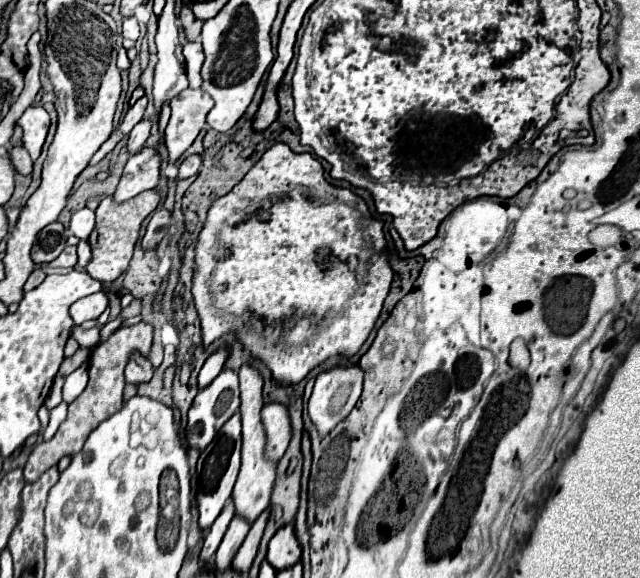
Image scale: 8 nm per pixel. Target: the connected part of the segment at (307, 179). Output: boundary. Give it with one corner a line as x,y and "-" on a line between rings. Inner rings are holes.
278,142
278,144
274,144
274,146
272,146
272,148
268,148
268,150
266,150
266,152
264,152
264,156
262,156
262,158
260,158
260,162
258,162
258,164
256,164
256,166
254,166
254,168
252,168
252,170
250,170
250,172
248,172
248,174
246,174
246,176
244,176
244,180
242,180
242,182
240,182
240,184
236,184
236,186
234,186
234,190
232,190
232,192
230,192
230,194
226,194
226,196
222,196
222,198
218,198
218,200
216,200
216,202
214,202
214,206
212,206
212,208
210,208
210,210
220,210
220,216
226,216
226,218
228,218
228,222
224,222
224,218
222,218
222,220
218,220
218,218
220,218
220,216
210,216
210,212
208,212
208,220
206,220
206,224
204,224
204,228
202,228
202,232
200,232
200,236
198,236
198,246
196,246
196,274
194,274
194,302
196,302
196,310
198,310
198,316
200,316
200,322
202,322
202,338
204,338
204,346
208,346
208,344
212,344
212,342
214,342
214,340
216,340
216,339
219,339
219,338
220,338
220,337
222,337
222,335
223,335
223,334
227,334
227,333
231,333
231,332
233,332
233,333
234,333
234,334
235,334
235,335
236,335
236,337
237,337
237,338
238,338
238,340
239,340
239,341
240,341
240,343
241,343
241,344
244,344
244,348
248,348
248,350
250,350
250,352
252,352
252,356
258,356
258,358
260,358
260,360
264,360
264,362
266,362
266,364
268,364
268,368
270,368
270,370
272,370
272,376
274,376
274,378
276,378
276,380
278,380
278,382
284,382
284,384
288,384
288,382
300,382
300,380
302,380
302,378
304,378
304,376
306,376
306,374
308,374
308,372
310,372
310,370
312,370
312,368
314,368
314,366
318,366
318,364
320,364
320,362
322,362
322,360
326,360
326,358
330,358
330,356
336,356
336,355
337,355
337,354
338,354
338,355
343,355
343,356
345,356
345,357
346,357
346,358
350,358
350,357
352,357
352,356
353,356
353,355
355,355
355,354
356,354
356,353
357,353
357,352
358,352
358,351
359,351
359,350
360,350
360,346
362,346
362,344
364,344
364,342
366,342
366,338
368,338
368,334
370,334
370,332
372,332
372,328
374,328
374,326
375,326
375,324
376,324
376,321
377,321
377,320
378,320
378,317
379,317
379,315
380,315
380,313
381,313
381,310
382,310
382,307
383,307
383,303
384,303
384,300
385,300
385,298
386,298
386,296
388,296
388,293
389,293
389,290
390,290
390,287
391,287
391,283
392,283
392,270
390,270
390,266
388,266
388,260
386,260
386,240
384,240
384,234
382,234
382,222
380,222
380,220
374,220
374,218
372,218
372,216
370,216
370,214
368,214
368,208
366,208
366,202
365,202
365,201
364,201
364,200
362,200
362,198
360,198
360,197
359,197
359,196
357,196
357,195
356,195
356,194
355,194
355,193
354,193
354,192
352,192
352,205
354,205
354,207
355,207
355,208
350,208
350,206
346,206
346,204
342,204
342,202
344,202
344,203
346,203
346,202
347,202
347,197
348,197
348,192
351,192
351,191
350,191
350,190
344,190
344,188
334,188
334,186
332,186
332,184
328,184
328,182
326,182
326,180
324,180
324,170
322,170
322,166
320,166
320,162
318,162
318,160
316,160
316,158
314,158
314,156
312,156
312,154
294,154
294,152
292,152
292,150
290,150
290,148
288,148
288,144
282,144
282,142
-
297,186
308,186
308,188
312,188
312,190
316,190
316,192
320,192
320,196
324,196
324,198
334,198
334,200
336,200
336,202
328,202
328,200
322,200
322,198
314,198
314,196
312,196
312,194
310,194
310,190
304,190
304,188
296,188
296,190
294,190
294,192
292,192
292,194
288,194
288,192
290,192
290,190
292,190
292,189
293,189
293,188
294,188
294,187
297,187
-
268,198
270,198
270,200
272,200
272,206
270,206
270,210
268,210
268,212
266,212
266,210
264,210
264,206
260,206
260,202
259,202
259,201
260,201
260,200
265,200
265,199
268,199
-
358,212
360,212
360,214
362,214
362,218
364,218
364,226
366,226
366,230
368,230
368,234
370,234
370,238
368,238
368,250
370,250
370,260
368,260
368,250
366,250
366,240
364,240
364,236
362,236
362,224
360,224
360,222
362,222
362,220
360,220
360,214
358,214
-
276,322
282,322
282,326
284,326
284,322
286,322
286,326
284,326
284,330
278,330
278,324
276,324
-
288,338
294,338
294,344
288,344
288,342
286,342
286,340
288,340
-
272,340
278,340
278,346
272,346
272,344
270,344
270,342
272,342

